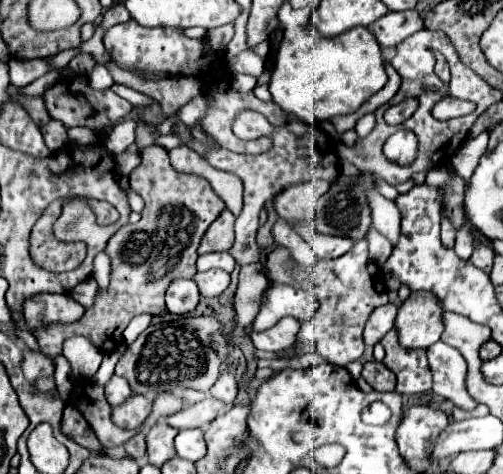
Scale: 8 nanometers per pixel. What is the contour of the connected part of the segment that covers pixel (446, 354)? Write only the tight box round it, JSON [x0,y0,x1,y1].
[427,341,475,411]

